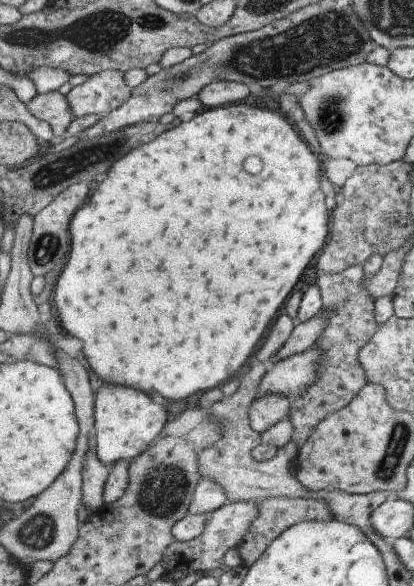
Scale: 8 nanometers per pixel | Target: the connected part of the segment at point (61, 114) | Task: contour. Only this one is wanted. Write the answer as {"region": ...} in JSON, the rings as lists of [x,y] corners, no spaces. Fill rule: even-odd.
{"region":[[[57,90],[38,94],[33,101],[29,101],[27,108],[36,119],[53,127],[55,139],[63,136],[63,131],[69,130],[76,118],[65,95]]]}

